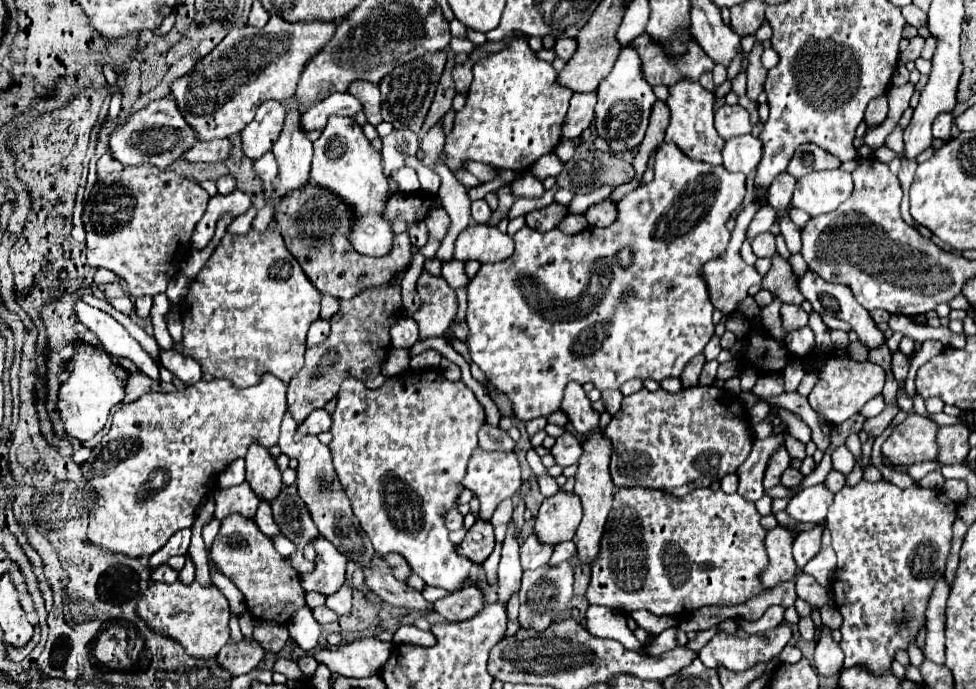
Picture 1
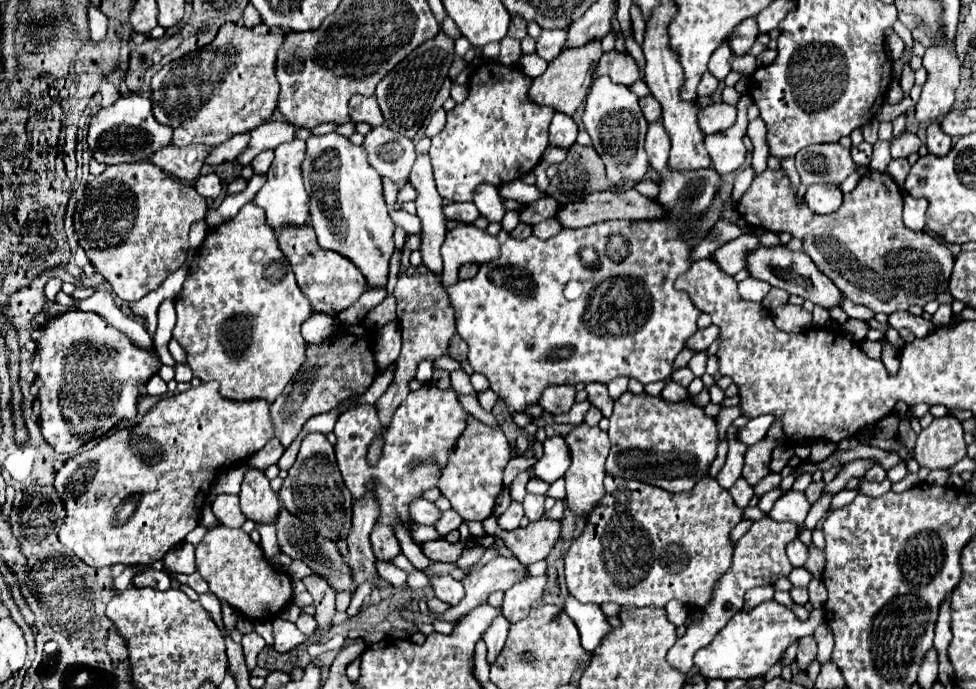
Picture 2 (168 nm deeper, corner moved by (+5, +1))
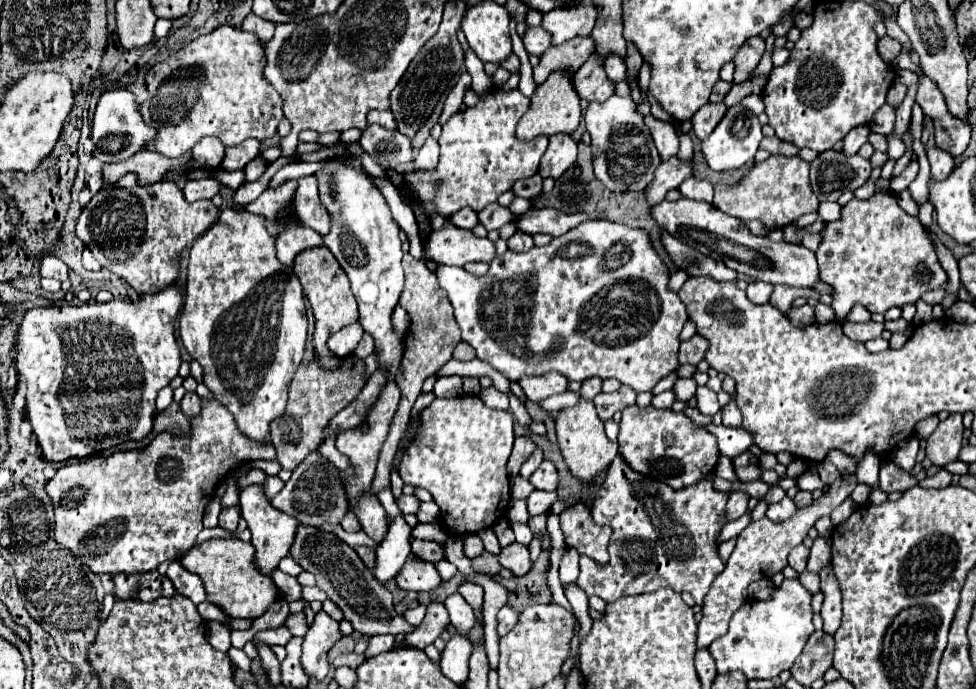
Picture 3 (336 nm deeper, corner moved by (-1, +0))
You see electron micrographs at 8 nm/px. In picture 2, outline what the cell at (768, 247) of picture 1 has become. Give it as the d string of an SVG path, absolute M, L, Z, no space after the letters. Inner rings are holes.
M747 234L747 236L739 236L727 244L723 244L721 248L717 248L711 258L717 258L717 264L721 264L723 272L729 272L731 276L735 276L739 270L743 270L745 266L745 256L755 250L759 246L759 240L755 234Z

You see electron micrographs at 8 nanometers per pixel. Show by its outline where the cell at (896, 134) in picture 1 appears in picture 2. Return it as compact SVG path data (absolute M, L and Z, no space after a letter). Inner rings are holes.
M897 158L897 160L891 160L891 162L889 162L887 174L891 174L893 180L897 182L897 186L903 188L903 182L905 182L910 169L911 166L909 166L909 162L907 162L905 158Z

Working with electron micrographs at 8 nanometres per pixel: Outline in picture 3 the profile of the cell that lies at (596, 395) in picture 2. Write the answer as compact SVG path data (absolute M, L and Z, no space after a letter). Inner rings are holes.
M591 377L591 381L583 381L583 387L581 387L581 397L587 399L587 401L593 401L595 395L601 393L601 385L603 381L599 381L599 377Z

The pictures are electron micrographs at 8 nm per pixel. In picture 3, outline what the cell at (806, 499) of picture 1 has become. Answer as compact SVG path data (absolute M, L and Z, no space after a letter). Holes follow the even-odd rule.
M785 497L785 499L779 501L779 503L769 505L769 509L767 509L767 517L769 517L771 521L775 521L775 523L785 521L785 519L793 517L795 513L797 513L797 505L795 505L795 501L789 499L789 497Z

